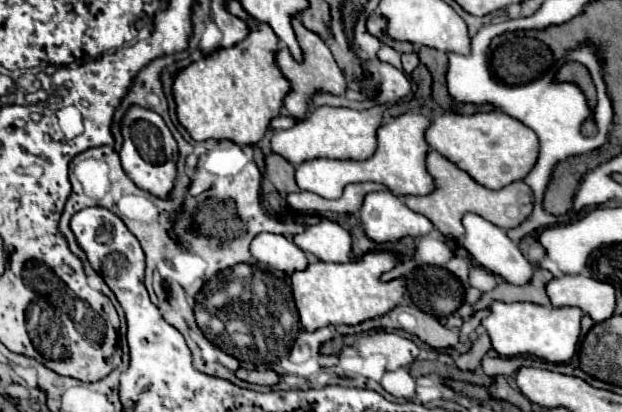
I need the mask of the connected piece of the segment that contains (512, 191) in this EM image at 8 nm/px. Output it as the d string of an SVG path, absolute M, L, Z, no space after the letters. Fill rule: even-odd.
M428 150L426 154L426 168L428 168L428 174L434 178L434 192L426 196L402 196L402 200L410 210L426 216L444 236L462 238L464 228L460 220L466 212L476 212L478 216L486 218L492 224L498 224L504 230L518 226L532 212L532 200L534 200L532 190L522 180L512 182L500 190L484 188L434 150Z

